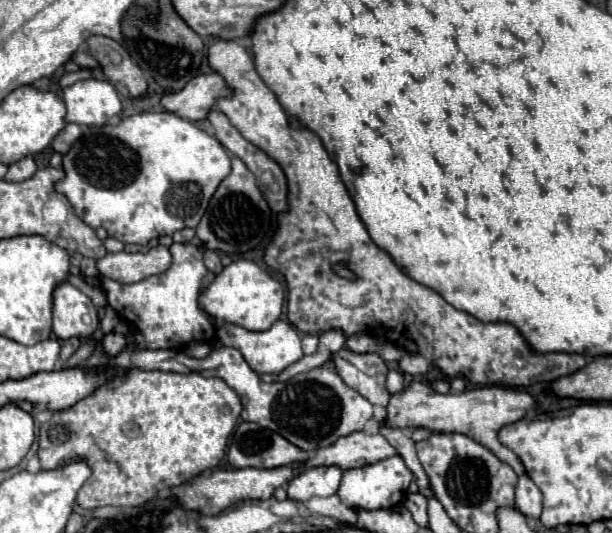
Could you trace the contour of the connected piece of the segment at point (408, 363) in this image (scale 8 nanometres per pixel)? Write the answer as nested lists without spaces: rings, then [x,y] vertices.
[[[406,353],[400,361],[398,361],[398,369],[402,373],[410,373],[410,375],[420,375],[420,373],[428,373],[434,369],[434,365],[430,361],[426,361],[420,355],[410,355]]]

